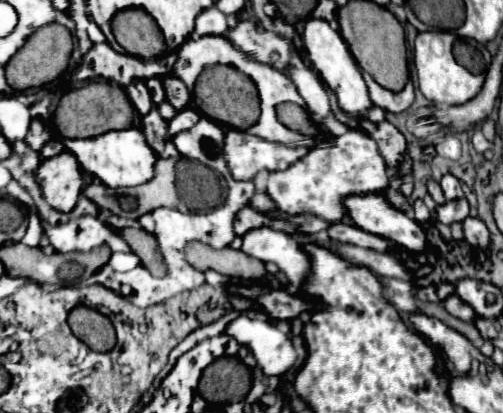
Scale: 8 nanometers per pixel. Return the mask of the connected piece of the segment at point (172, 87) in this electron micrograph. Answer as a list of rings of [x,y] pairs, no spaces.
[[[166,76],[164,78],[164,92],[166,92],[166,100],[176,108],[176,110],[182,110],[188,100],[190,100],[190,92],[186,90],[184,82],[180,82],[178,78],[174,76]]]

